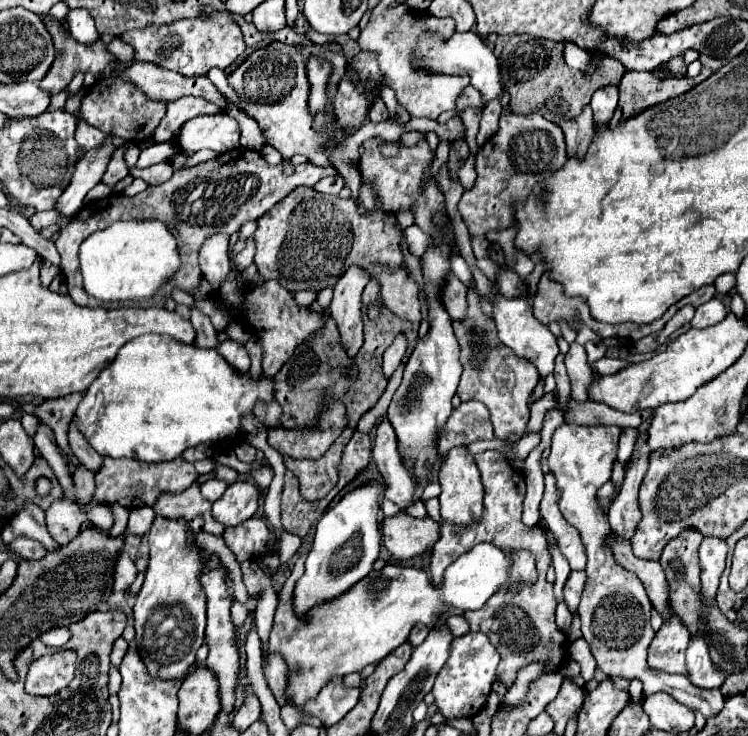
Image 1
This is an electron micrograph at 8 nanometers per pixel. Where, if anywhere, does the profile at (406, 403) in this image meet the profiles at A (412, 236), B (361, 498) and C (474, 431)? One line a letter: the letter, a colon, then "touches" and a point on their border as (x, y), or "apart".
A: touches (431, 248)
B: apart
C: touches (441, 432)

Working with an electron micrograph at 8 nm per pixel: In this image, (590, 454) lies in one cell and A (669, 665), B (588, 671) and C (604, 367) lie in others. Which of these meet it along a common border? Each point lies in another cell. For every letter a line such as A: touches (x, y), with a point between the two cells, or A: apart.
A: touches (657, 668)
B: touches (591, 652)
C: apart

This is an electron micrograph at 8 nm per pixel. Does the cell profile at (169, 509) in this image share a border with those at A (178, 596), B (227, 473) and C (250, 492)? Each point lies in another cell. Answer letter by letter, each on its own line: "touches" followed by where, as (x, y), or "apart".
A: touches (174, 517)
B: apart
C: touches (214, 517)

